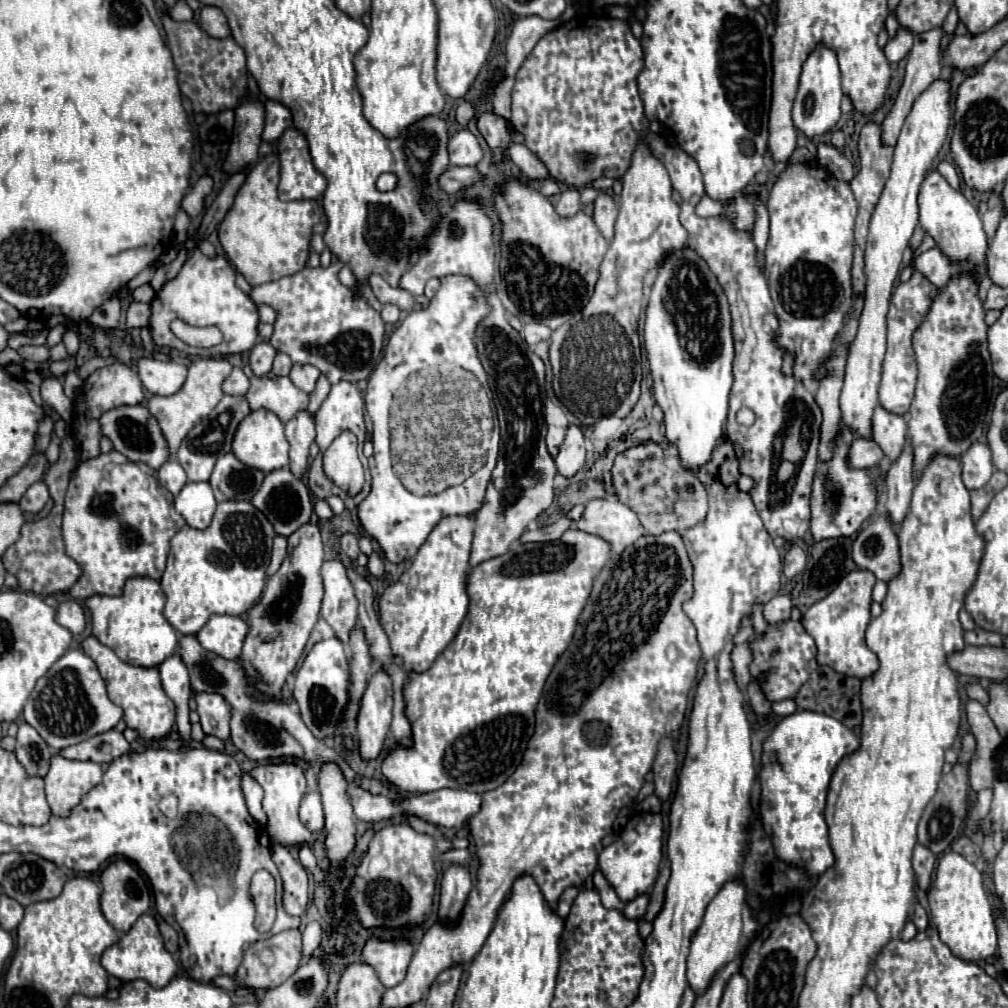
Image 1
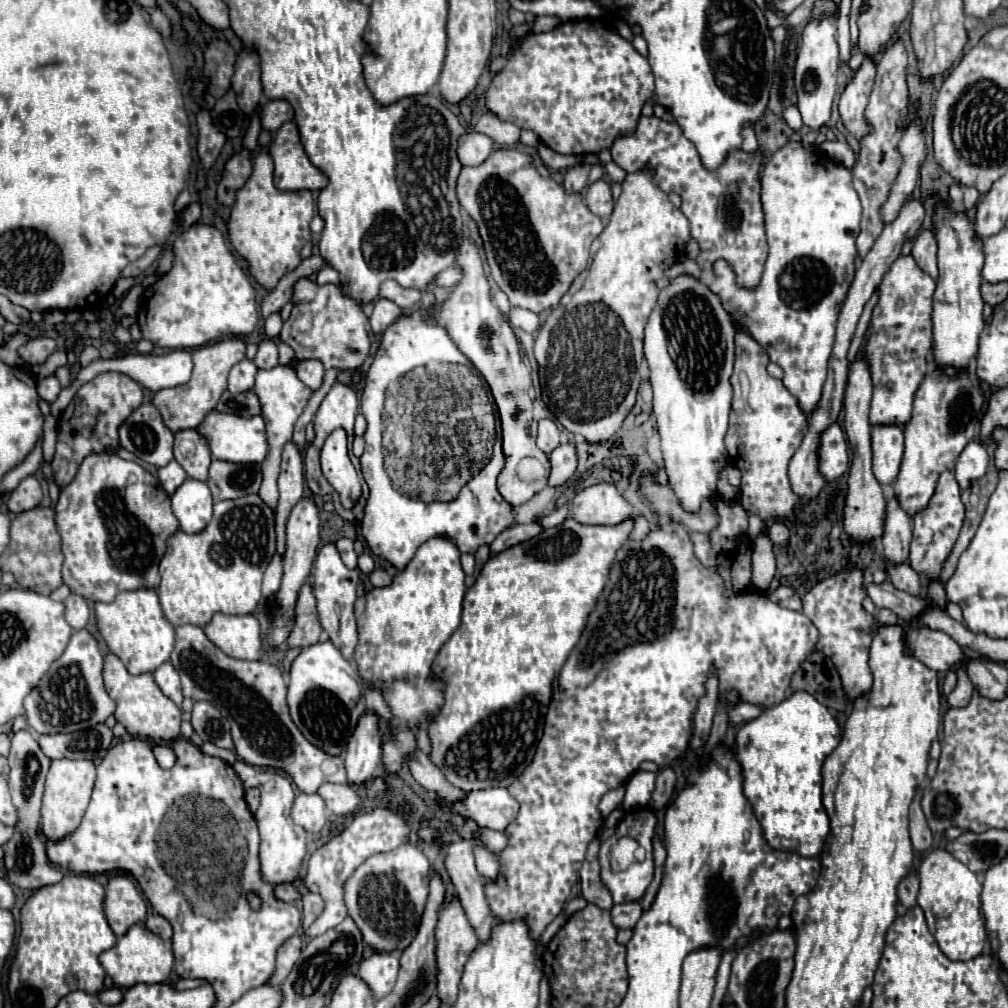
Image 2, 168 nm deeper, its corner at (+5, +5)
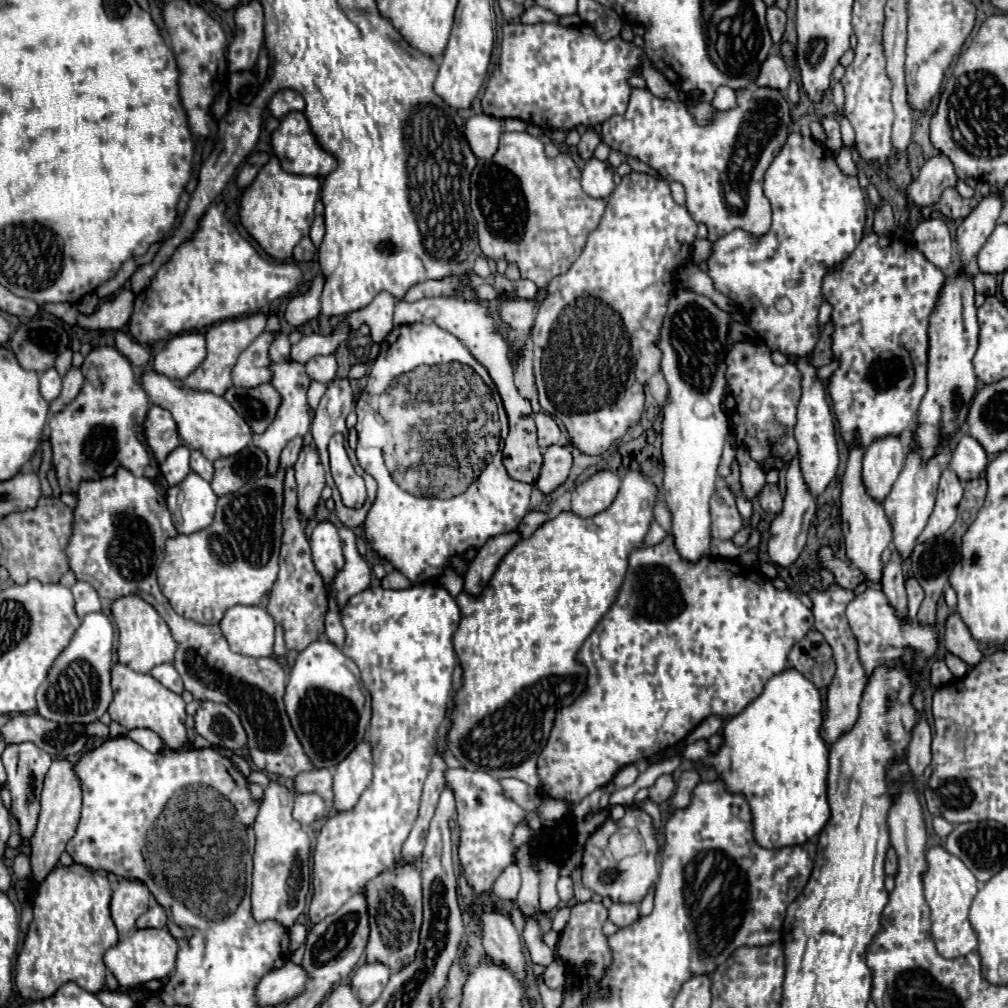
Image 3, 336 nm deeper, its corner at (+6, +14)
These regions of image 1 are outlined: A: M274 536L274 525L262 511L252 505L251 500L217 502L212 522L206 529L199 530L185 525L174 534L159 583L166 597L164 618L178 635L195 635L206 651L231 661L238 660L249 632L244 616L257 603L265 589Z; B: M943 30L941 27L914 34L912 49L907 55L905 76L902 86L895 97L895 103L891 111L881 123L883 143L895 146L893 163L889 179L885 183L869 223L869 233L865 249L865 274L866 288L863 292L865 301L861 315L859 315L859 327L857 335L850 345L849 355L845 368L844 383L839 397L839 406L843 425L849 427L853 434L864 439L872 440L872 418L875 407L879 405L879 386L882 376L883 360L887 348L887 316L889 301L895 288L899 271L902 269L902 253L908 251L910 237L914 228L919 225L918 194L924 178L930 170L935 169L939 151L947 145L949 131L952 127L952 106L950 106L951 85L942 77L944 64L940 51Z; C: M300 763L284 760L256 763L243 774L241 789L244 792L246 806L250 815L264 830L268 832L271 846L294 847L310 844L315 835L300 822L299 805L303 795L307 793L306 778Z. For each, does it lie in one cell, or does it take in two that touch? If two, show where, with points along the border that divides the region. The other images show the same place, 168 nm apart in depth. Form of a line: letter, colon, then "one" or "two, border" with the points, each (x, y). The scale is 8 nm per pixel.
A: two, border (243, 617), (241, 615), (215, 613), (195, 633), (196, 635)
B: two, border (941, 77), (934, 80), (913, 101), (902, 123), (894, 143), (895, 145)
C: two, border (246, 772), (257, 782), (262, 790), (262, 809), (266, 815), (266, 822), (263, 827)

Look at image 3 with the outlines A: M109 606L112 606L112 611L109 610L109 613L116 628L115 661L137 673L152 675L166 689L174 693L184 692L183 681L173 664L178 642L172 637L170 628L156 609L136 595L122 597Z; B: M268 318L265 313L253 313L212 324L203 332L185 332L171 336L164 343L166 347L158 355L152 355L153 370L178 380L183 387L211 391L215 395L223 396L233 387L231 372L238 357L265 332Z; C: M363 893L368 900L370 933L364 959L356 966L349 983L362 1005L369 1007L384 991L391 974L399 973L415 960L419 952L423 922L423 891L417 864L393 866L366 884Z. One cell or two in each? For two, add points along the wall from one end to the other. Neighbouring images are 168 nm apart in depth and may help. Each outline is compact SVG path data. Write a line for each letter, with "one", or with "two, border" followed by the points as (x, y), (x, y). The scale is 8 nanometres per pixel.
A: two, border (172, 664), (169, 662), (158, 664), (149, 674)
B: two, border (204, 331), (205, 357), (199, 366), (181, 382)
C: two, border (363, 961), (382, 963), (391, 973)

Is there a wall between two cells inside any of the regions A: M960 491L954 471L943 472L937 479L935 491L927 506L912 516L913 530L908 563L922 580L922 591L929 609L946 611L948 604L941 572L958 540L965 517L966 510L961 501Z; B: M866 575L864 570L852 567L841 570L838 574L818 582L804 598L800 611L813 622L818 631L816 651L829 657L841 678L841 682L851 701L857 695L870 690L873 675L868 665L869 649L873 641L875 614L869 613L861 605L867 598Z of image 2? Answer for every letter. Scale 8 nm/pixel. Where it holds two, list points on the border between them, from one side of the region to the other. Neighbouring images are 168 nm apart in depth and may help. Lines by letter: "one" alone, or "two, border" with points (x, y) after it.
A: one
B: one

